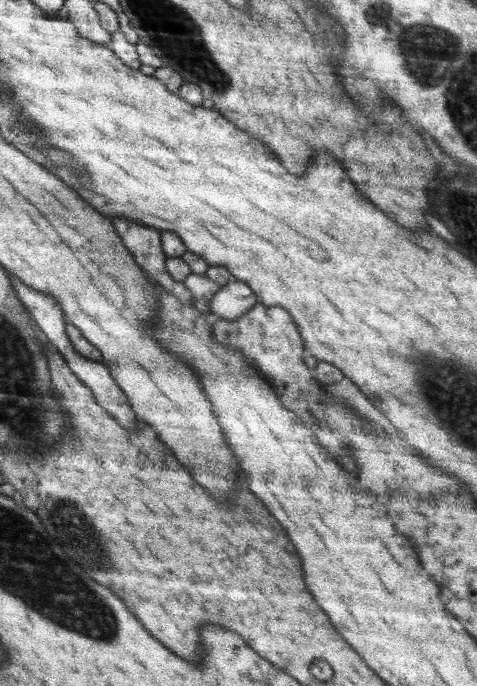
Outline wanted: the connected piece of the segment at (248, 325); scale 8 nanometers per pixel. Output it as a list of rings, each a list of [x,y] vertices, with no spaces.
[[[256,304],[245,315],[234,320],[236,330],[232,330],[225,319],[214,318],[210,322],[214,324],[214,338],[228,342],[242,352],[248,365],[256,367],[262,373],[262,377],[274,387],[282,405],[298,412],[298,416],[302,416],[302,422],[306,422],[306,428],[310,428],[320,442],[326,442],[324,446],[332,454],[336,454],[336,456],[348,454],[344,436],[326,434],[326,428],[320,428],[320,420],[318,417],[312,416],[312,412],[310,412],[310,408],[318,406],[322,402],[322,398],[298,398],[298,396],[322,396],[322,388],[320,388],[321,383],[316,379],[315,369],[310,369],[304,363],[306,351],[302,344],[302,336],[298,332],[292,316],[284,308],[280,308],[280,306],[270,308],[263,304]]]

